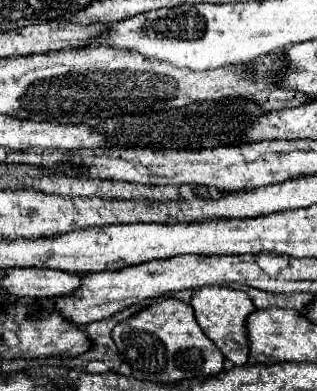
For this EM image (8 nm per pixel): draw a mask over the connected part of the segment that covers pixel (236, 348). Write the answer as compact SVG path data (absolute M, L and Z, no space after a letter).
M200 288L194 292L194 298L190 304L194 308L200 328L222 350L226 360L234 362L234 366L248 364L250 356L248 356L246 320L256 310L252 300L248 298L248 294L244 290L232 290L232 288Z

